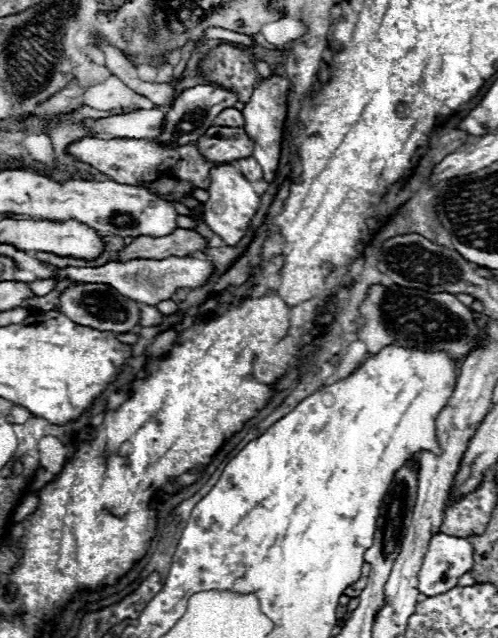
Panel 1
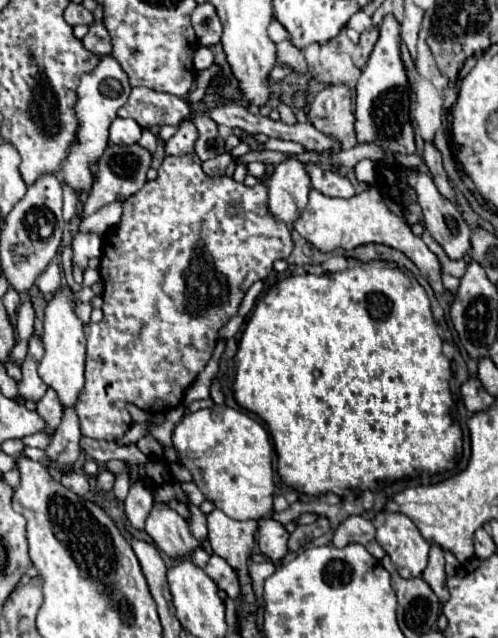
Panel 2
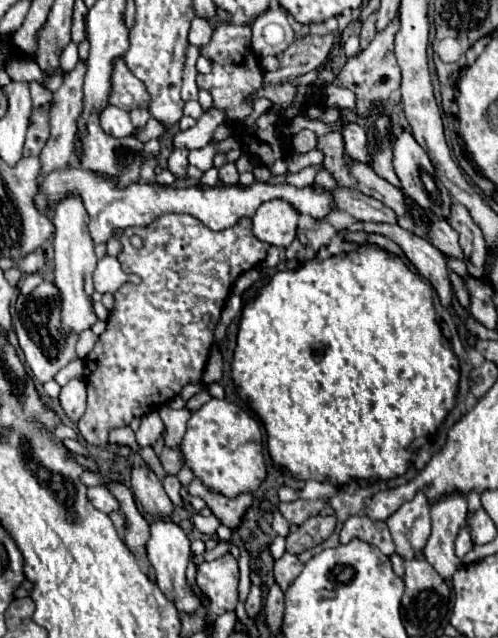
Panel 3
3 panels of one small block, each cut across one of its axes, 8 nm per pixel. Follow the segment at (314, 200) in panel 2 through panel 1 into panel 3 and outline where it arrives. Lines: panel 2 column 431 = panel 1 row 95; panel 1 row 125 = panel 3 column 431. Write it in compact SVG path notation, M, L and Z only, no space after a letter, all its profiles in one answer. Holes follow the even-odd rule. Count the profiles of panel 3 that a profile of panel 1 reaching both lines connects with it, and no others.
M354 222L348 226L350 232L362 230L362 232L374 232L382 234L390 240L394 240L406 254L406 258L416 266L422 278L426 278L434 290L438 292L438 298L442 306L450 306L452 300L452 284L448 278L448 266L446 256L434 248L430 242L422 240L420 236L414 236L414 232L406 232L398 224L370 224L370 222Z

